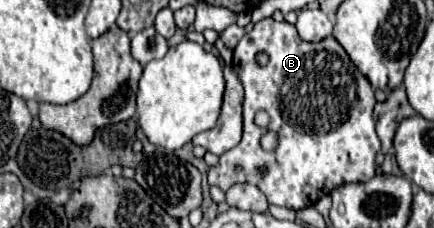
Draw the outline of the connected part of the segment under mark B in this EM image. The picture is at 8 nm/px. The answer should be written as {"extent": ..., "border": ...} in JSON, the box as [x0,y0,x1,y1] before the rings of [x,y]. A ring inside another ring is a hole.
{"extent":[210,17,380,211],"border":[[[272,17],[262,19],[240,39],[238,47],[234,49],[234,71],[238,73],[246,91],[244,135],[234,149],[220,155],[220,163],[216,167],[210,167],[210,185],[218,185],[222,191],[228,191],[236,183],[254,183],[268,197],[270,205],[298,211],[314,205],[322,195],[332,193],[344,183],[366,183],[376,175],[374,157],[380,151],[380,139],[376,135],[376,121],[372,115],[376,105],[374,89],[334,37],[322,39],[320,43],[306,43],[298,37],[294,25],[286,21],[278,23]],[[258,53],[268,55],[266,65],[256,61],[254,55]],[[258,111],[266,111],[270,115],[268,127],[258,127],[254,123],[254,115]],[[266,129],[280,135],[274,153],[268,153],[260,147],[260,137],[266,133]],[[236,165],[242,169],[236,171]]]}

